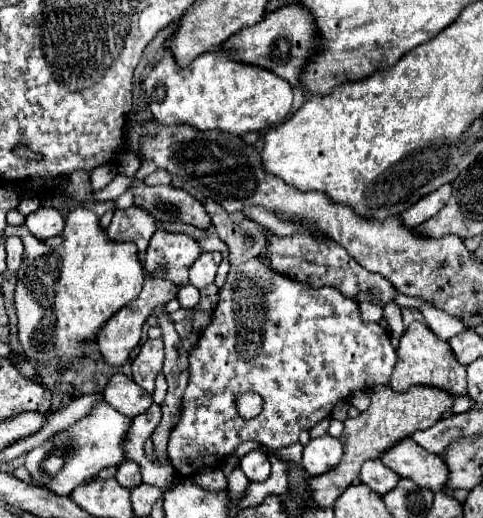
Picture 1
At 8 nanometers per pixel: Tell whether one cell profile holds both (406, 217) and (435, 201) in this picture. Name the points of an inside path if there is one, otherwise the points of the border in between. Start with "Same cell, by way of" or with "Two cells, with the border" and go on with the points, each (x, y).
Same cell, by way of (420, 210)

